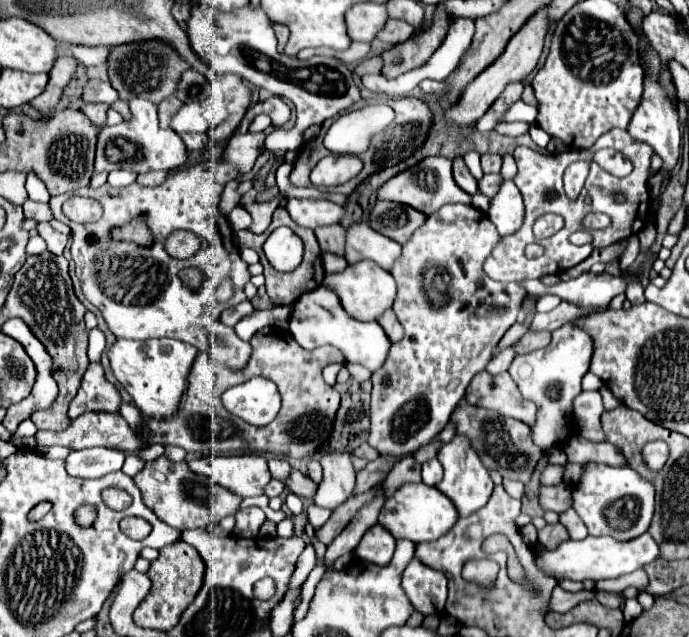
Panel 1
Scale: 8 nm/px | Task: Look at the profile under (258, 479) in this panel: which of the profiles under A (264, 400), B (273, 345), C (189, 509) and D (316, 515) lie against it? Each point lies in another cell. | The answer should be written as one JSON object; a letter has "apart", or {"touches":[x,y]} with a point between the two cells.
{"A":"apart","B":{"touches":[234,454]},"C":{"touches":[213,481]},"D":"apart"}

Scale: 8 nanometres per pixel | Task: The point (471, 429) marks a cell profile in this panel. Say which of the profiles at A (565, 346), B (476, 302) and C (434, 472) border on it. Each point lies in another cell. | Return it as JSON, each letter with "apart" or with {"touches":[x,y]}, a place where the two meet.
{"A":{"touches":[534,441]},"B":{"touches":[455,408]},"C":"apart"}

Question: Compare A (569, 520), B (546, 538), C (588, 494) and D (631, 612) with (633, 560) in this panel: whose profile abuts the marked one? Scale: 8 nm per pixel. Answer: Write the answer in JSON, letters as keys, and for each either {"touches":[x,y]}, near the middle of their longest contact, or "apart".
{"A":{"touches":[578,539]},"B":{"touches":[558,545]},"C":{"touches":[615,538]},"D":"apart"}

